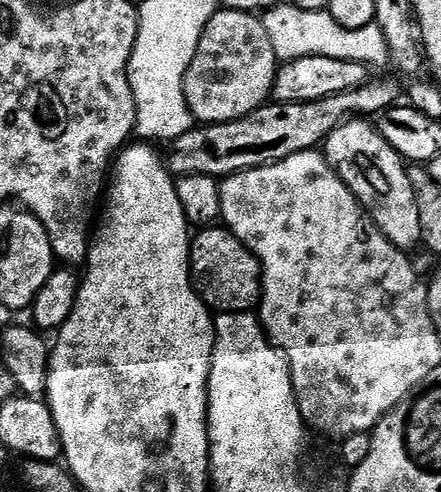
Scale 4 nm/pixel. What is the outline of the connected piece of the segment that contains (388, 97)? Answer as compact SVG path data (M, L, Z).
M369 79L368 83L330 98L305 104L278 104L269 102L258 110L237 120L221 124L194 126L186 134L174 138L167 145L166 163L173 177L186 174L206 174L223 178L242 170L266 166L290 154L319 149L337 125L353 118L375 118L397 103L402 96L402 84L396 80Z

